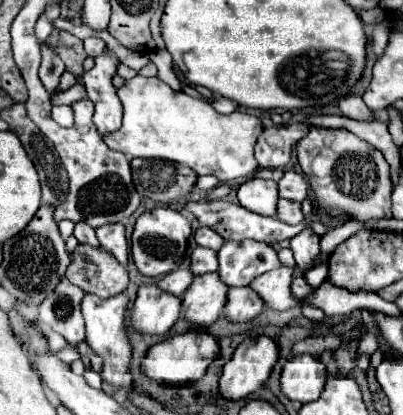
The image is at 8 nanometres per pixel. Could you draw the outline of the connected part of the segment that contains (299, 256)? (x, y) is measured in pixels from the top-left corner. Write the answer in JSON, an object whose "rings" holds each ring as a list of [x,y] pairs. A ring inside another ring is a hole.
{"rings":[[[304,229],[302,233],[290,239],[290,249],[294,251],[294,259],[300,269],[312,267],[312,259],[320,253],[318,241],[320,237],[312,229]]]}

